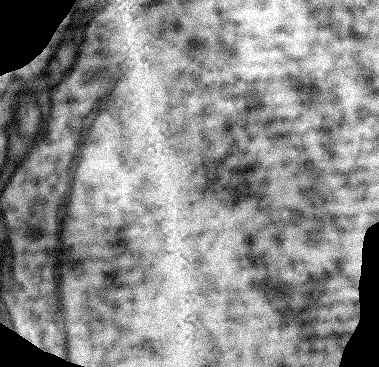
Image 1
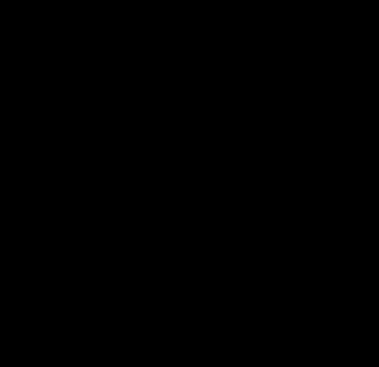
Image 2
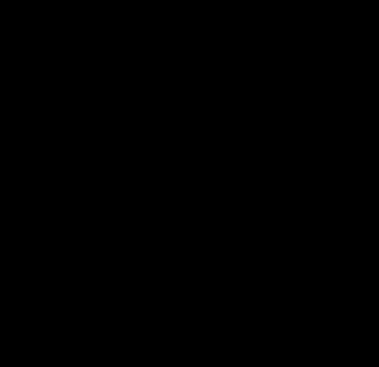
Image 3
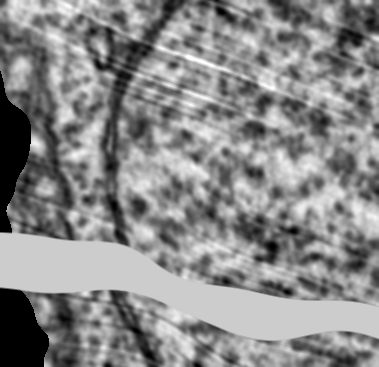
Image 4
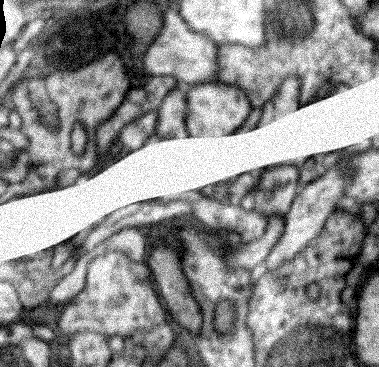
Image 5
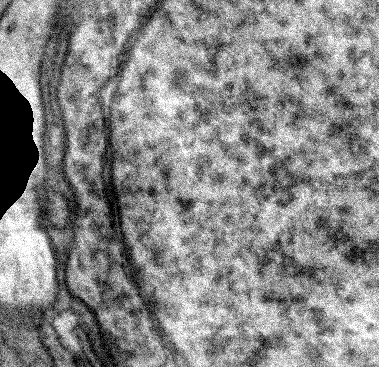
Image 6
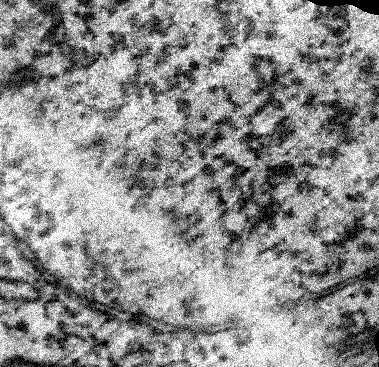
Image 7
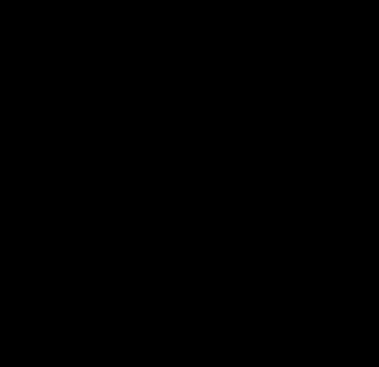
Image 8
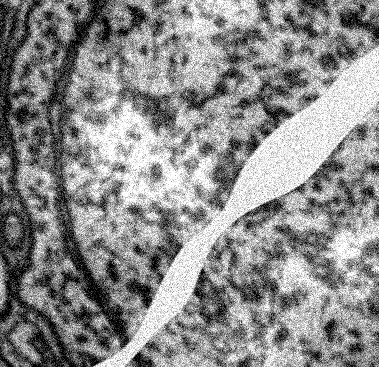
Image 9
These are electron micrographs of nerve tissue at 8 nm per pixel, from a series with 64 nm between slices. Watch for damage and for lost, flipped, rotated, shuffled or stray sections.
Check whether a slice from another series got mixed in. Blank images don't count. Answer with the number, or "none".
5

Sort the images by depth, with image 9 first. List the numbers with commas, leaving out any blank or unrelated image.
9, 6, 1, 4, 7

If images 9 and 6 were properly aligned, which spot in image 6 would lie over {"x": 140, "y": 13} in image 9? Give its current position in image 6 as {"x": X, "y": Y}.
{"x": 206, "y": 11}

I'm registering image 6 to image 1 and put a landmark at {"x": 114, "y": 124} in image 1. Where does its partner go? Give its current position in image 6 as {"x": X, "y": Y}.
{"x": 129, "y": 168}

